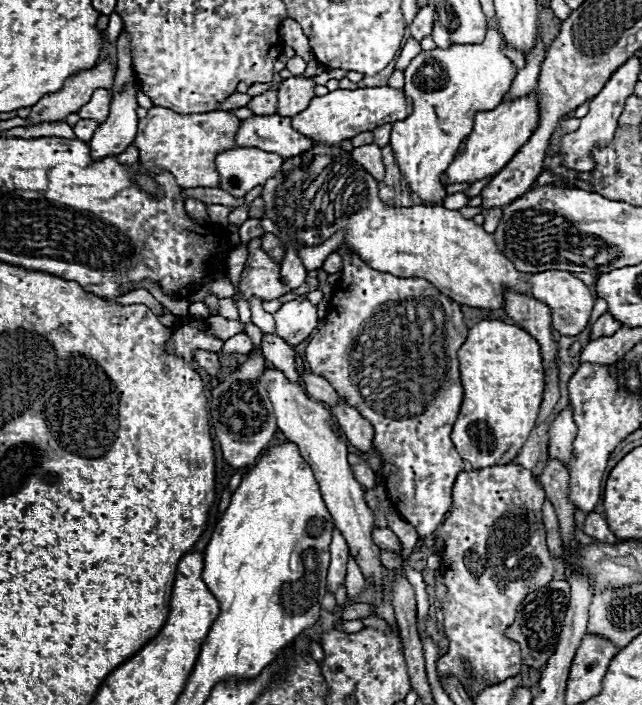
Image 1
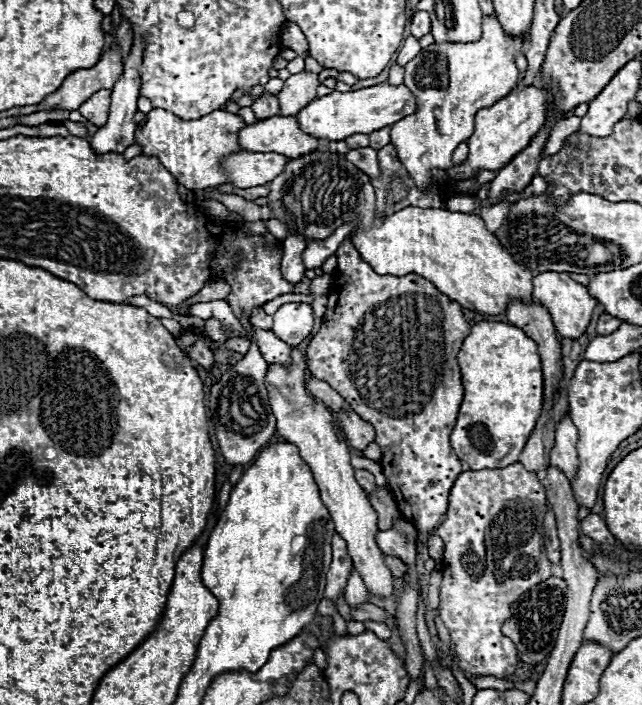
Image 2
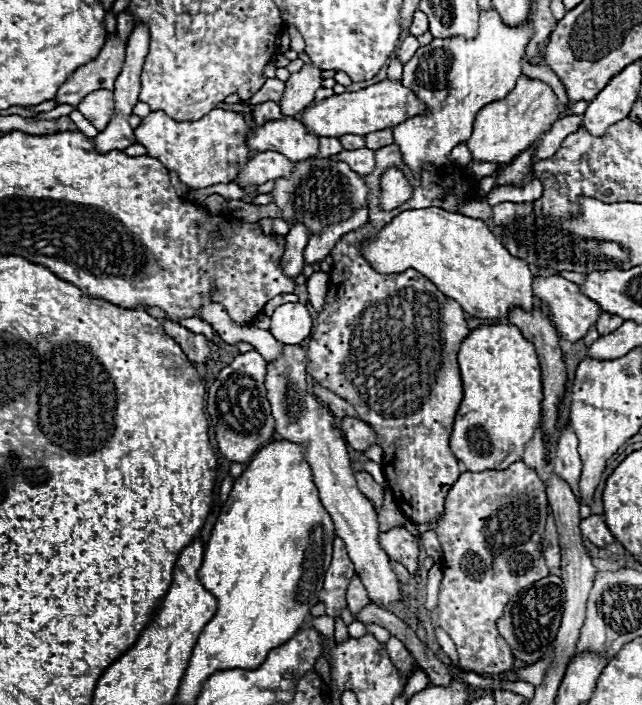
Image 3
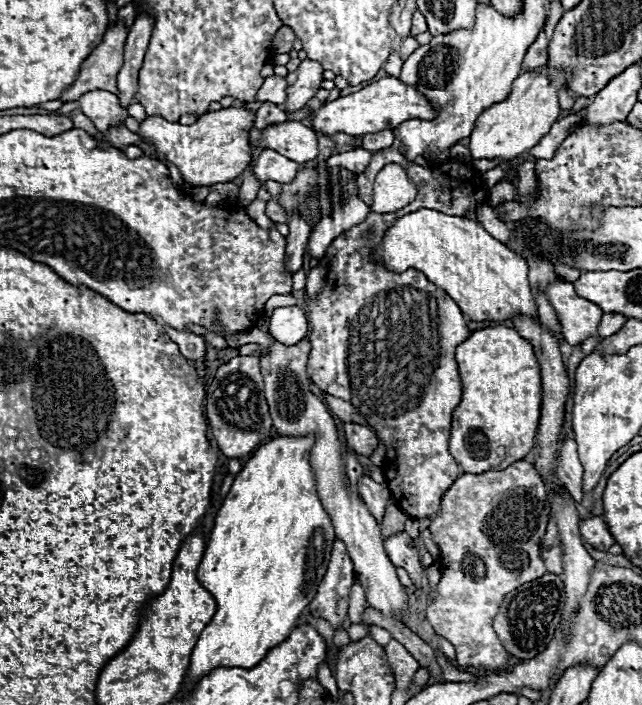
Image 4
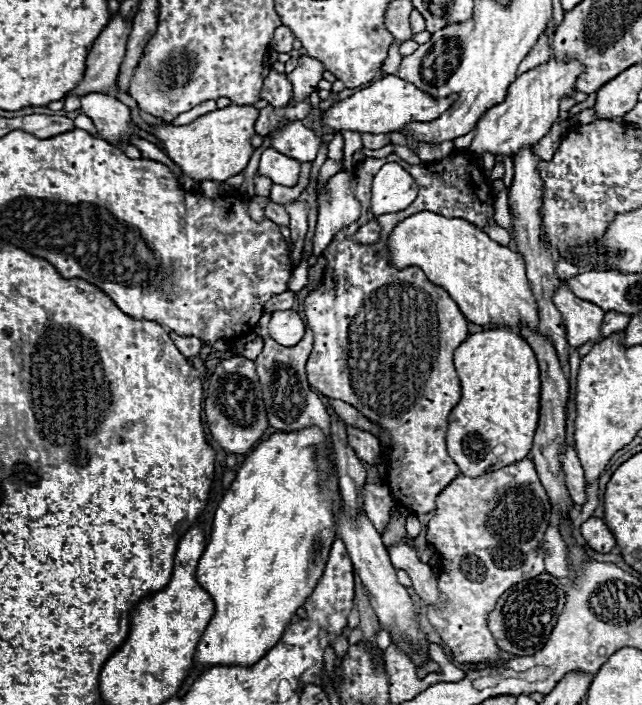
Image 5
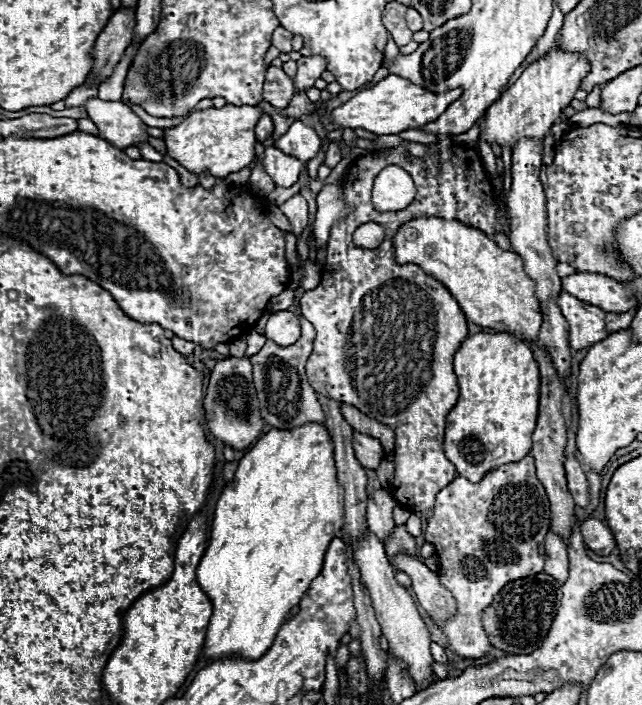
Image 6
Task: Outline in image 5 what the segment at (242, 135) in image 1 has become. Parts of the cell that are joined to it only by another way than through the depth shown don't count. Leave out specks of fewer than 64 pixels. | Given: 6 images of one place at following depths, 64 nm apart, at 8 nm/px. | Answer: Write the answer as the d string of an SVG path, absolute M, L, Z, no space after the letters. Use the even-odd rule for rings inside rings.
M294 120L282 130L272 132L270 138L272 138L272 148L300 162L312 162L320 148L320 138L300 120Z

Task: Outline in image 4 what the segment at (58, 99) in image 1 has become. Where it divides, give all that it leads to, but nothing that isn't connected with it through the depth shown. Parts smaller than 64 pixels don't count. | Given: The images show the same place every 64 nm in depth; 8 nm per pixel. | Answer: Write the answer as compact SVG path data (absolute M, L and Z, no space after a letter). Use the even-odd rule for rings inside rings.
M116 22L106 30L102 42L84 60L76 82L62 92L62 98L60 98L62 102L78 100L82 94L92 90L106 90L106 92L118 94L116 74L122 64L126 34L128 34L128 28L122 22Z

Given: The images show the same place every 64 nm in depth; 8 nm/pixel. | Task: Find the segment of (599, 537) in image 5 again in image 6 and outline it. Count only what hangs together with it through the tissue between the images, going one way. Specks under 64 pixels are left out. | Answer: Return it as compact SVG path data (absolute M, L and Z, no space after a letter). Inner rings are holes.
M588 518L586 522L582 522L582 536L584 536L584 542L590 550L594 550L598 556L608 556L614 548L616 548L616 542L614 542L614 534L610 532L610 528L596 520L596 518Z

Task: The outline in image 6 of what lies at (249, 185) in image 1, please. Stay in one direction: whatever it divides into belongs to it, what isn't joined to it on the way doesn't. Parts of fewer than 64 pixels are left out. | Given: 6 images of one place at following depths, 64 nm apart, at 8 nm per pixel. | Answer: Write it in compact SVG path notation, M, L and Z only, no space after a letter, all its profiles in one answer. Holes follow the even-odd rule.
M270 146L264 152L264 168L272 176L276 186L290 188L292 184L296 184L298 174L302 172L304 164L300 160L296 160L294 156L288 156L288 154L280 152L278 148Z

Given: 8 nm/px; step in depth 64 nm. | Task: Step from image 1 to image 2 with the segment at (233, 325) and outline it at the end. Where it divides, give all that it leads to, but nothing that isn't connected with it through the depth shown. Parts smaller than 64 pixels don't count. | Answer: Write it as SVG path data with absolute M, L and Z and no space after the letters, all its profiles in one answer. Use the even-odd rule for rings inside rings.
M206 320L206 336L210 338L210 340L214 340L214 342L226 342L226 336L224 336L224 332L222 332L222 328L220 328L220 322L218 320Z

